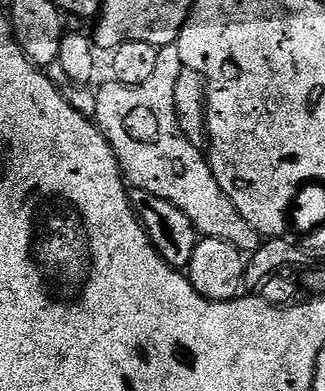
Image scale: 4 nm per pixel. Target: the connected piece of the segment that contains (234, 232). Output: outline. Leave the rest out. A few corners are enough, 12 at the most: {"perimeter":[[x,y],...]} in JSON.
{"perimeter":[[178,45],[145,84],[107,80],[93,121],[124,179],[202,237],[255,251],[198,145],[179,132]]}

